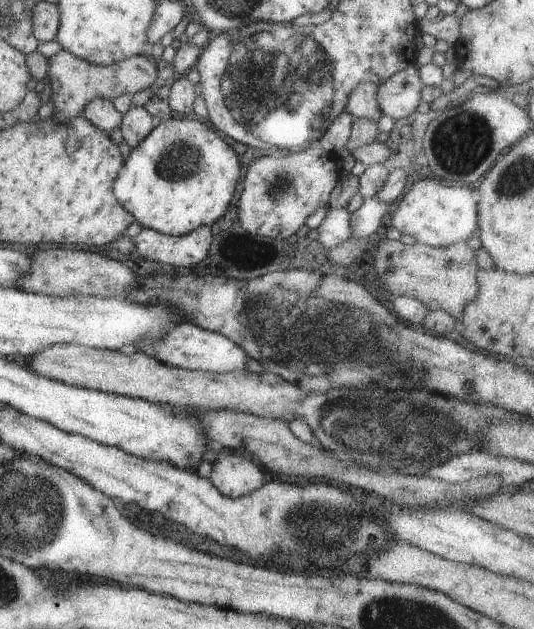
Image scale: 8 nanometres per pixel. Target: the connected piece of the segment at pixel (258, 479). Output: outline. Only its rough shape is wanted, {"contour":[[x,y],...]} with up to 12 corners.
{"contour":[[246,455],[214,462],[209,479],[239,498],[265,484],[266,470]]}

